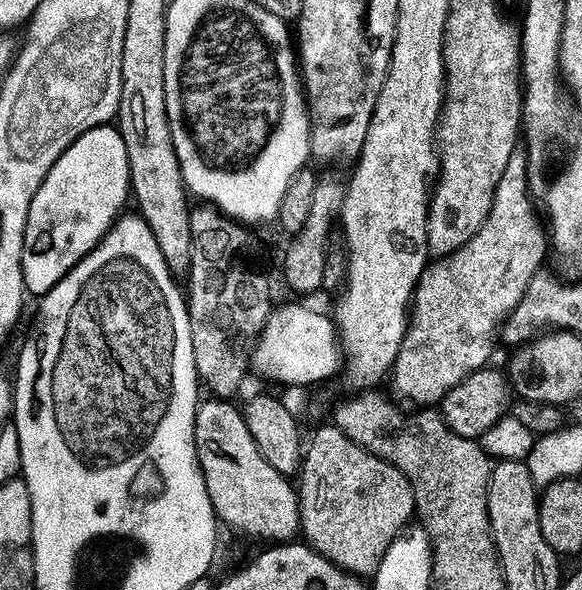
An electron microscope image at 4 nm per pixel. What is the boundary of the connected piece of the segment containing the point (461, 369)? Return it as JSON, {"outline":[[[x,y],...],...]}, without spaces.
{"outline":[[[517,146],[507,161],[492,198],[491,209],[483,225],[453,255],[438,258],[426,266],[413,291],[409,312],[409,327],[401,342],[399,353],[391,368],[391,380],[398,400],[406,399],[409,405],[437,405],[443,396],[459,381],[481,370],[490,362],[492,339],[500,332],[502,323],[519,305],[531,277],[542,270],[547,255],[547,231],[529,193],[528,163],[524,146]]]}

